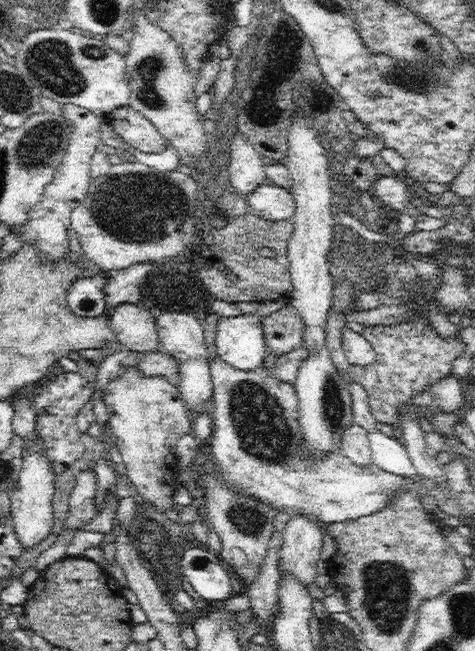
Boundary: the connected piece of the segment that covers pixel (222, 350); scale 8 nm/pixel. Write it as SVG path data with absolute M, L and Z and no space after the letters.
M288 297L280 298L278 301L262 301L255 314L241 314L231 318L220 318L216 332L217 356L234 366L234 369L242 371L254 371L263 368L264 359L268 356L266 342L263 332L262 319L280 310L289 303Z

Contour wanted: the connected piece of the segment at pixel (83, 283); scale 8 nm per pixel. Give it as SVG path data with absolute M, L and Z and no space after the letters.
M104 272L87 277L82 275L76 279L67 292L68 306L77 317L90 317L92 319L104 316L106 299L104 286L106 286Z

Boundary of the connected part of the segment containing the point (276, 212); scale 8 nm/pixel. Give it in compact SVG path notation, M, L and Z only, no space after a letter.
M260 184L252 194L248 194L246 202L251 213L266 220L292 219L296 208L291 193L278 185Z

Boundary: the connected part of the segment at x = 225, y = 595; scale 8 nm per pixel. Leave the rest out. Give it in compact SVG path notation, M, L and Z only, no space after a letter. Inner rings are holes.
M206 545L184 551L179 568L202 599L221 603L234 596L228 571L222 568L218 553Z

